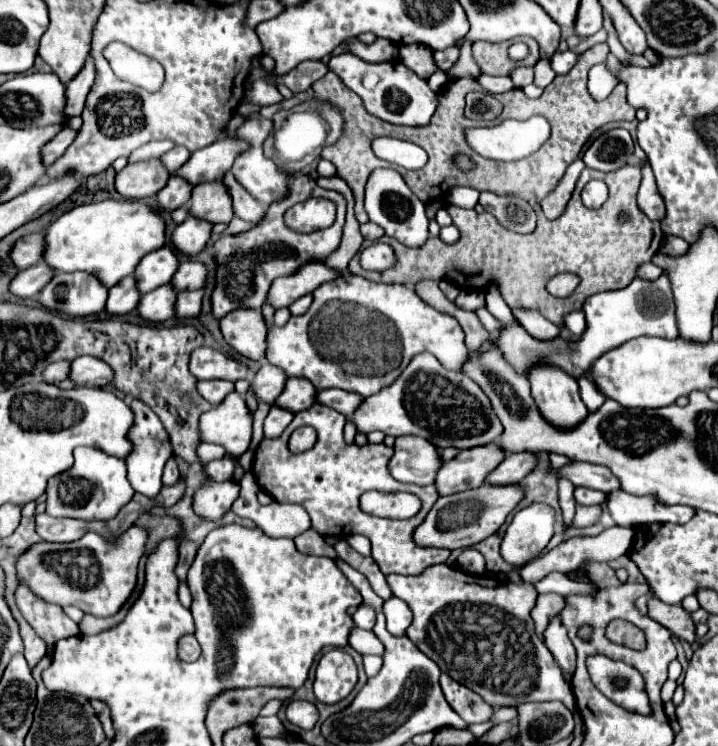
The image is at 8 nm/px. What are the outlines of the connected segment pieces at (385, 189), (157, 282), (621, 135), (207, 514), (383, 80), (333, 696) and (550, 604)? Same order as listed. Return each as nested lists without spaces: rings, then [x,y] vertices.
[[[374,170],[366,184],[366,212],[372,222],[384,228],[384,232],[396,238],[404,246],[422,246],[428,238],[428,218],[424,214],[424,202],[412,194],[402,176],[394,170]]]
[[[164,246],[144,256],[144,260],[140,260],[132,276],[136,276],[136,286],[140,288],[140,294],[148,294],[168,284],[176,268],[178,268],[176,250],[170,246]]]
[[[614,128],[614,130],[608,130],[608,132],[600,134],[600,136],[590,144],[590,148],[586,150],[586,154],[584,154],[582,160],[584,160],[584,164],[586,164],[588,168],[600,170],[600,172],[614,172],[614,170],[626,166],[626,164],[628,164],[628,158],[630,158],[632,154],[634,154],[634,140],[632,140],[630,132],[624,130],[624,128]]]
[[[206,480],[192,498],[194,512],[206,520],[220,520],[230,510],[232,502],[238,498],[240,484],[238,482],[214,482]]]
[[[340,54],[332,56],[328,62],[328,68],[340,76],[340,80],[356,92],[366,110],[374,114],[380,120],[386,120],[390,124],[400,126],[426,126],[436,110],[438,104],[438,92],[432,91],[426,80],[422,80],[416,74],[406,68],[400,62],[366,62],[358,58],[356,54]]]
[[[326,652],[320,658],[314,694],[324,704],[334,704],[346,698],[358,682],[356,664],[346,652]]]
[[[538,594],[536,606],[532,608],[532,620],[534,620],[534,628],[536,628],[536,634],[540,636],[540,640],[544,640],[544,628],[548,626],[548,620],[552,620],[552,616],[560,614],[562,608],[564,608],[564,596]]]

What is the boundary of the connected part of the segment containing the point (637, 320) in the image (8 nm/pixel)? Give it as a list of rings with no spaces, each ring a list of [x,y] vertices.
[[[662,274],[658,280],[646,281],[636,278],[630,286],[622,290],[610,290],[600,292],[584,300],[582,312],[586,316],[586,330],[576,340],[564,340],[558,336],[556,340],[536,340],[534,336],[528,336],[524,328],[512,318],[508,304],[500,296],[500,292],[494,286],[483,289],[485,295],[485,307],[488,312],[502,324],[502,328],[496,332],[496,338],[492,342],[492,348],[500,348],[502,356],[520,372],[522,376],[528,374],[528,368],[532,364],[540,364],[540,360],[548,360],[548,364],[556,364],[568,376],[580,378],[590,370],[594,360],[598,360],[604,352],[640,336],[658,336],[658,338],[678,338],[676,328],[676,316],[674,316],[674,300],[670,290],[670,280],[666,274]]]

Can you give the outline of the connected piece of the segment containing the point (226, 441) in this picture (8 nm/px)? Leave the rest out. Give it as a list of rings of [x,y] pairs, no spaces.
[[[238,392],[228,394],[218,406],[204,412],[198,422],[200,440],[224,446],[234,462],[236,480],[240,482],[244,476],[238,458],[248,450],[252,438],[252,416],[246,408],[244,398]]]

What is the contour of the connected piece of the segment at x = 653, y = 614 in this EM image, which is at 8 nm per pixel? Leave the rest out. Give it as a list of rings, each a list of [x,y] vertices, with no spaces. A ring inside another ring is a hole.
[[[648,600],[648,616],[668,628],[674,636],[694,642],[694,622],[682,606],[664,604],[662,600]]]

